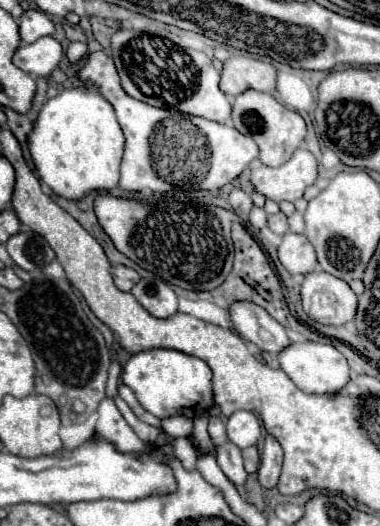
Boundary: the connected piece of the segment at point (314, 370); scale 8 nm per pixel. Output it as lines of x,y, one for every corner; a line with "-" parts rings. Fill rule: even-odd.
291,343
277,355
277,359
281,369
289,375
289,379
305,393
337,393
349,381
349,365
345,357
333,345
327,343

